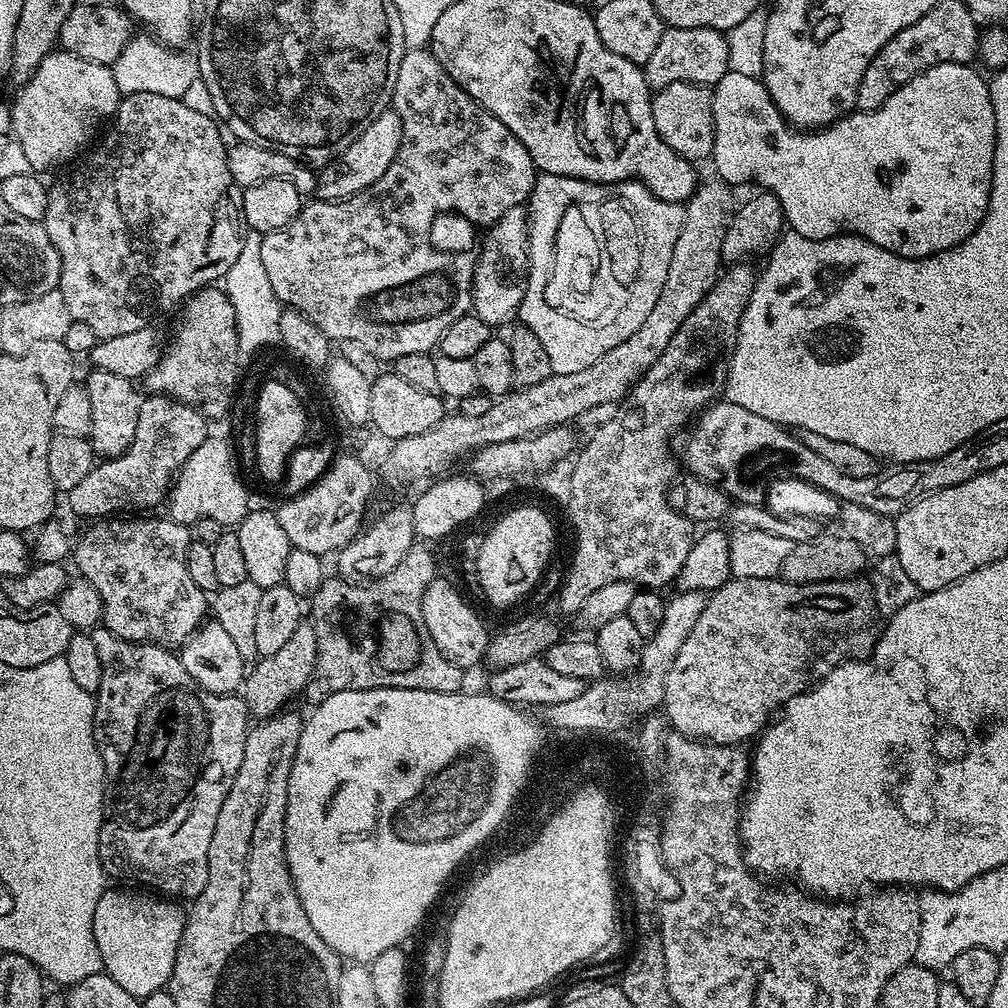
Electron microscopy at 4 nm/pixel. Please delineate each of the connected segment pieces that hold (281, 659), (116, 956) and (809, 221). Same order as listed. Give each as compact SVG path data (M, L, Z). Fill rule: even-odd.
M301 622L298 630L294 630L292 637L278 651L259 657L245 675L242 699L249 713L256 718L267 718L287 709L291 705L288 703L308 687L317 662L318 638L314 634L314 626L311 622Z
M105 887L98 906L94 906L94 938L102 954L103 971L126 994L143 998L161 991L174 970L178 946L184 933L185 909L179 903L148 890L131 892L131 887Z
M939 64L930 66L922 74L910 78L906 86L894 90L878 110L862 112L853 110L840 120L835 120L827 128L819 130L796 130L793 136L788 136L790 125L782 113L776 108L776 103L770 98L763 79L750 74L738 74L728 71L711 89L712 109L714 110L714 146L710 157L710 164L716 167L715 175L727 184L760 184L761 189L772 192L784 211L787 227L793 232L802 234L811 240L825 240L831 236L861 236L863 240L874 242L874 246L882 246L882 250L890 250L902 258L921 260L932 256L935 252L950 250L958 246L982 222L984 212L988 208L988 199L992 189L992 163L996 149L996 119L994 106L990 102L988 80L975 72L975 67L966 64Z

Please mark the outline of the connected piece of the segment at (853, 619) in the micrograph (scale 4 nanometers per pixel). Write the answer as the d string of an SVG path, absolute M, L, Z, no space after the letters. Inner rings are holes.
M766 578L730 579L721 588L708 596L702 614L698 614L698 622L694 622L694 630L683 642L674 664L666 674L665 696L662 712L668 715L668 720L673 724L675 731L681 736L689 736L691 740L703 740L709 744L734 744L739 745L740 740L751 741L779 713L790 698L808 691L826 674L830 674L840 664L847 660L863 660L876 649L882 631L882 617L875 606L875 598L869 581L864 578L849 578L847 580L827 580L813 584L789 584L783 579L767 580Z

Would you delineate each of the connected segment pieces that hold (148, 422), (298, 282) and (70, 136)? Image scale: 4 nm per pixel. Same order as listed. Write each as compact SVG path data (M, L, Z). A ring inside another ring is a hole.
M148 394L141 399L140 409L138 410L138 426L134 426L134 442L130 442L130 446L120 456L104 458L97 463L95 468L90 470L90 474L86 474L86 479L83 482L78 482L78 486L74 486L74 490L70 490L66 494L68 500L68 508L76 516L96 516L92 518L112 518L117 514L144 514L149 510L156 508L165 503L166 497L176 479L176 473L180 471L181 466L190 458L190 454L194 454L194 450L198 450L198 446L202 446L202 442L207 440L210 435L208 429L209 421L198 410L194 410L189 404L184 404L180 400L174 400L170 396L163 394Z
M427 47L409 48L405 51L402 62L398 66L398 82L394 82L390 108L398 114L402 122L402 142L398 146L398 154L394 162L390 162L390 170L386 170L386 174L382 174L382 178L378 178L374 186L345 200L316 198L308 202L313 204L305 203L300 213L286 227L263 233L262 242L263 265L281 305L297 308L303 316L310 318L310 322L318 326L318 330L328 335L329 341L353 340L364 343L381 362L397 360L402 358L402 354L431 353L439 345L442 334L446 334L446 329L453 322L458 322L458 318L472 312L473 265L462 253L456 252L456 240L463 238L468 224L464 220L456 220L456 204L468 204L464 212L472 216L476 224L482 223L487 216L490 218L489 221L495 222L499 220L502 212L513 206L523 205L531 197L532 187L536 184L538 175L538 170L526 146L522 146L522 142L518 142L518 138L514 138L514 134L510 134L510 130L506 130L506 126L502 126L502 122L498 122L494 114L487 112L474 98L470 98L470 94L466 94L466 90L462 90L459 84L450 78L450 74L446 74L446 70Z
M54 50L34 70L34 74L25 84L19 85L16 101L12 104L11 135L22 146L26 159L30 161L33 173L44 174L47 168L56 168L67 160L72 160L84 148L84 143L96 132L96 127L109 118L115 117L120 106L122 94L118 90L118 82L114 82L111 67L98 62L90 62L86 58L78 58L78 54L63 50Z

